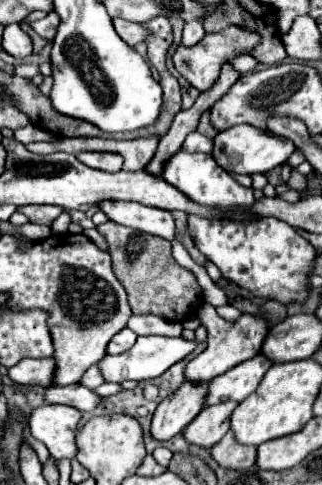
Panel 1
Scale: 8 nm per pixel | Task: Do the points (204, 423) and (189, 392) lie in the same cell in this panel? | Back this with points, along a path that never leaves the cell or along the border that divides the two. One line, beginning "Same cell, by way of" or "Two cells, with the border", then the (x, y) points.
Two cells, with the border (182, 433), (183, 430), (200, 414), (200, 411), (202, 411), (202, 409), (204, 409), (204, 407), (207, 405)

